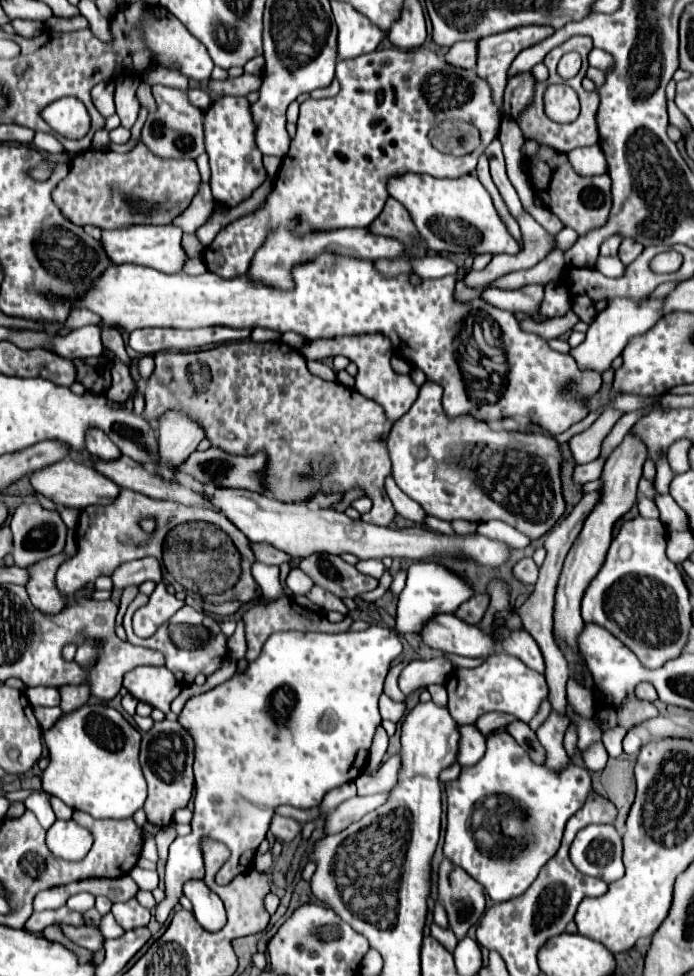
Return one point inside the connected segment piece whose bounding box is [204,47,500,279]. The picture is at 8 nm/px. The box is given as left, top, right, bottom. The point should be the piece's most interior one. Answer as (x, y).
(335, 176)

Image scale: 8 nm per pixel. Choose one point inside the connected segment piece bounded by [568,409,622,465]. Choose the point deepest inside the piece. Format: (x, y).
(585, 447)

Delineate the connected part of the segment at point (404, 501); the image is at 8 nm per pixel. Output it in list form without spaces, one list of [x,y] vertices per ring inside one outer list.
[[[392,477],[386,479],[386,491],[390,493],[392,503],[394,503],[398,515],[402,515],[402,517],[406,517],[406,519],[410,519],[410,521],[414,521],[414,523],[424,523],[426,511],[424,511],[418,503],[414,503],[410,497],[406,497],[406,495],[398,489],[398,485],[394,483]]]

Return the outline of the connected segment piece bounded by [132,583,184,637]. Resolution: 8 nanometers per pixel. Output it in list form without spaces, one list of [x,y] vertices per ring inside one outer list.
[[[158,583],[154,593],[150,595],[150,603],[134,613],[132,625],[134,633],[138,637],[152,637],[160,625],[168,623],[170,617],[184,605],[184,601],[178,601],[174,595],[166,591],[164,583]]]

